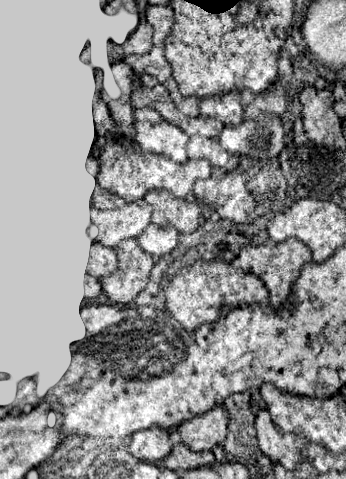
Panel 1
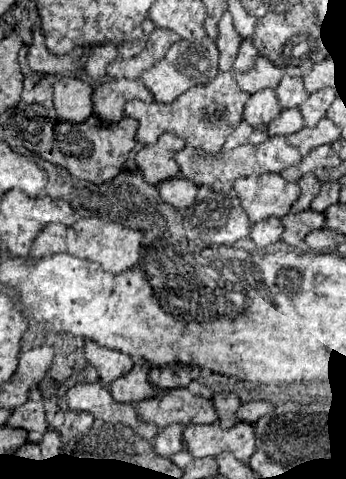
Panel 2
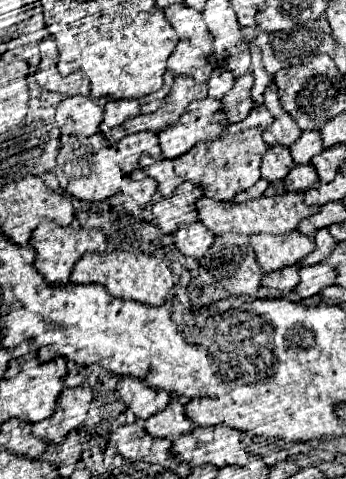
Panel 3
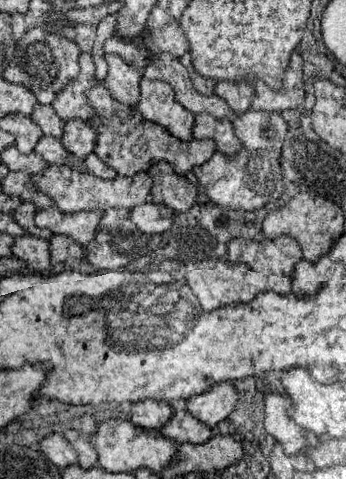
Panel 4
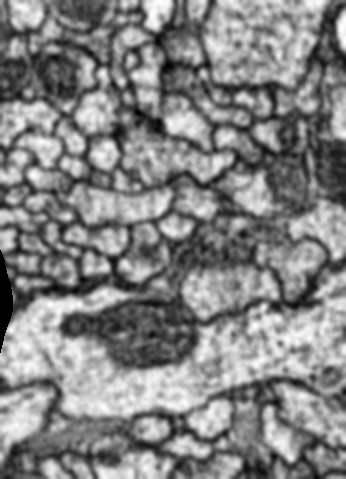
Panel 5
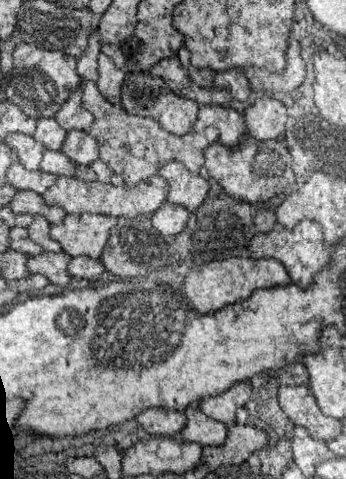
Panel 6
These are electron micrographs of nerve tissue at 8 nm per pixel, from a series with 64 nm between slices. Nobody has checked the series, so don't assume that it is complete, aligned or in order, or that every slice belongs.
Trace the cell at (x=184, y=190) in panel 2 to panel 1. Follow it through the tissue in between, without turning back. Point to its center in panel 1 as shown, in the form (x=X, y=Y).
(x=158, y=242)

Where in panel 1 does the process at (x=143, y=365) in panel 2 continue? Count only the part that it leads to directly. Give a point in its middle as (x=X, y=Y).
(x=181, y=458)

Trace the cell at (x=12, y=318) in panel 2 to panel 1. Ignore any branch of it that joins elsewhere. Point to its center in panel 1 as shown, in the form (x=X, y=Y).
(x=326, y=422)

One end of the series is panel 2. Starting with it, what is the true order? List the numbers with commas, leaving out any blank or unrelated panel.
2, 6, 3, 4, 5, 1

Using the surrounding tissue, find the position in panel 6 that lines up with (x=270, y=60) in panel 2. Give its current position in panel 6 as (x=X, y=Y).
(x=64, y=100)

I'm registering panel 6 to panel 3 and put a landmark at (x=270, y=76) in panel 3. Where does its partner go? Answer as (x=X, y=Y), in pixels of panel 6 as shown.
(x=82, y=60)

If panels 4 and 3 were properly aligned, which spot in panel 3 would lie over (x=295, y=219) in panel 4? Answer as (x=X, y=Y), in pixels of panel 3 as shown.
(x=40, y=201)

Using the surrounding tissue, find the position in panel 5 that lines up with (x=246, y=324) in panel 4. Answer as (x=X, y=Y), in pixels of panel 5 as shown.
(x=242, y=337)

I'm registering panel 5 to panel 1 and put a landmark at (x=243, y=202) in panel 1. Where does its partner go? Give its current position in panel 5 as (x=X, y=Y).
(x=264, y=195)

